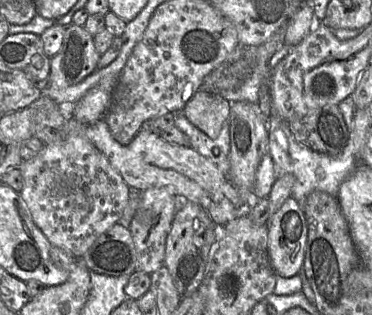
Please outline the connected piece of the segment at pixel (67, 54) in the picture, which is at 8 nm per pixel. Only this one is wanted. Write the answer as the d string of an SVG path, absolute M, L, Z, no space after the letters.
M71 24L66 27L64 40L60 51L51 58L51 68L47 84L56 84L58 87L67 87L83 81L97 70L100 54L96 51L94 37L83 26Z

